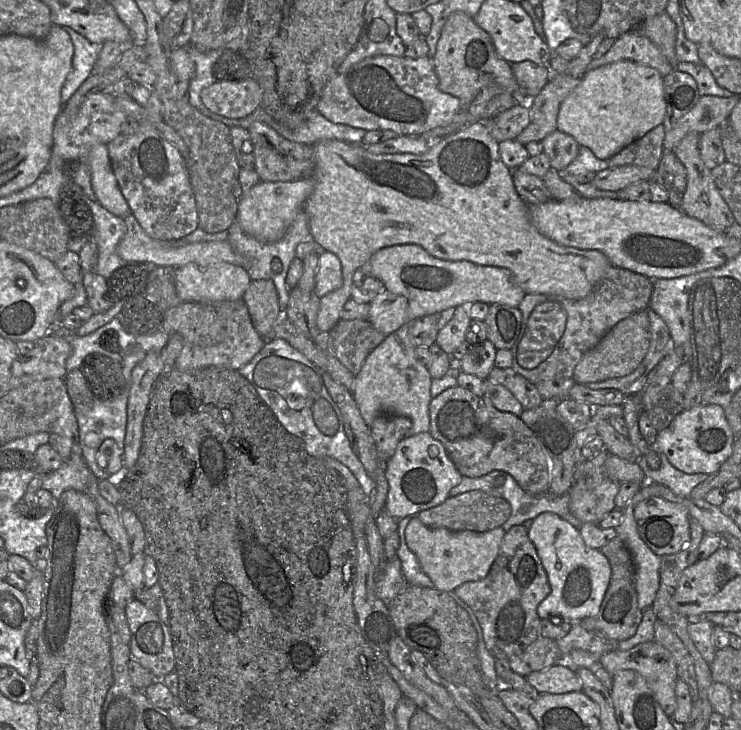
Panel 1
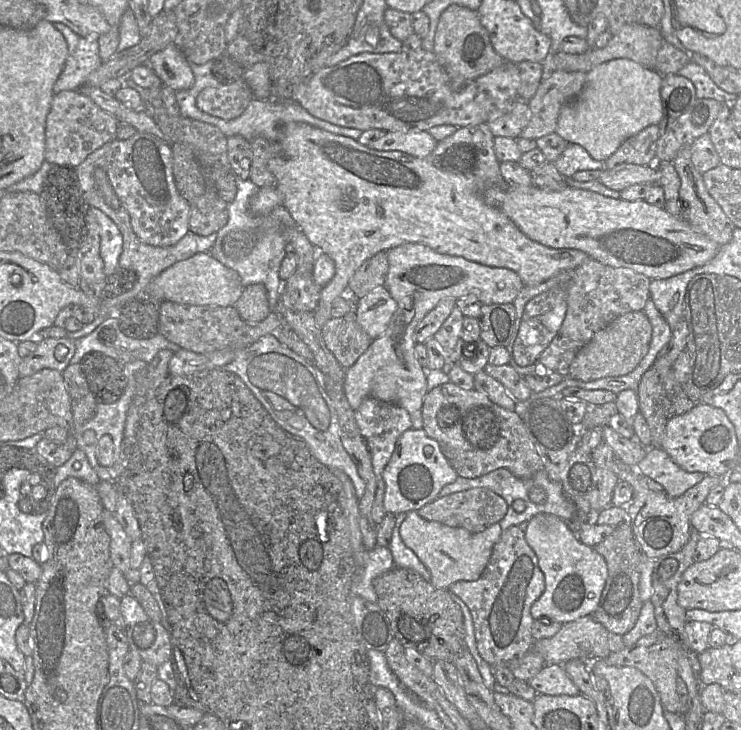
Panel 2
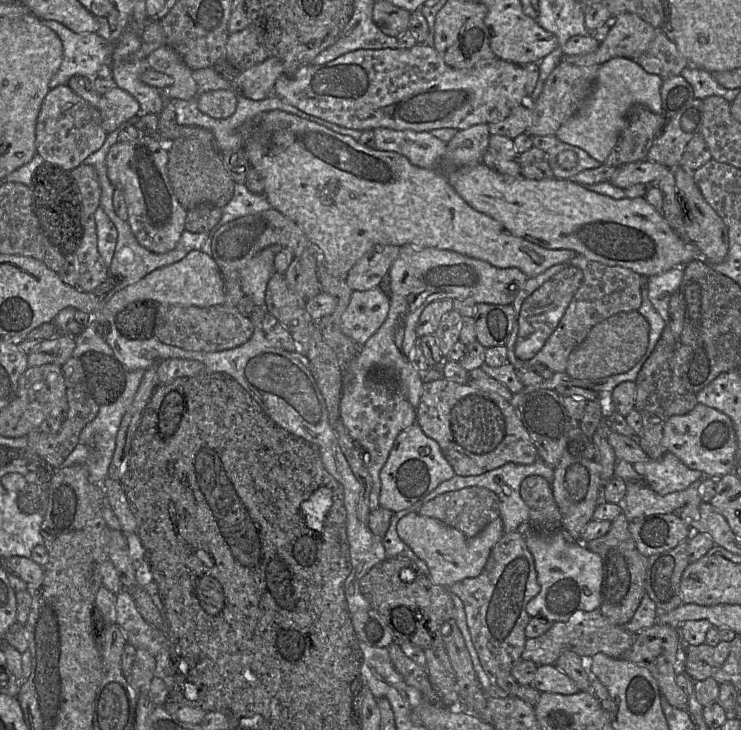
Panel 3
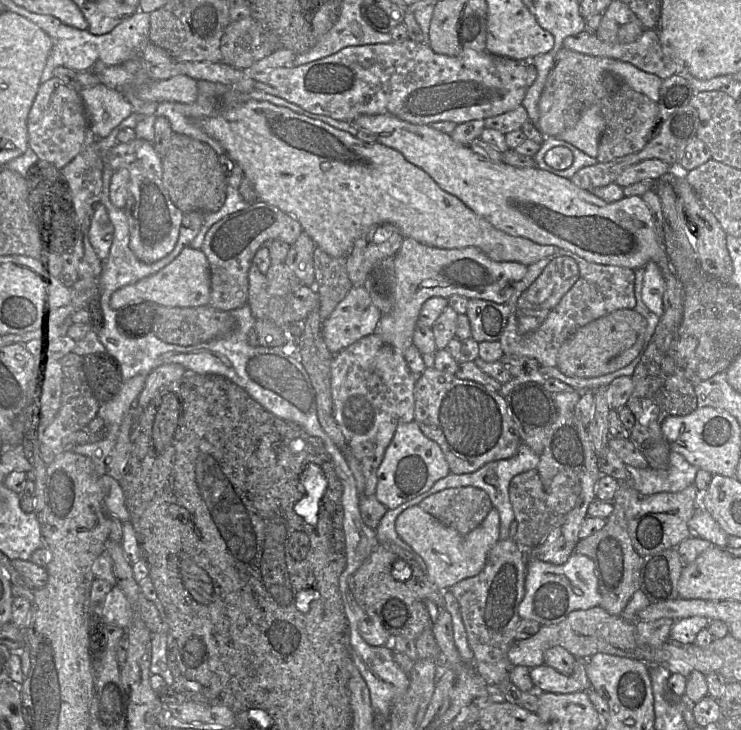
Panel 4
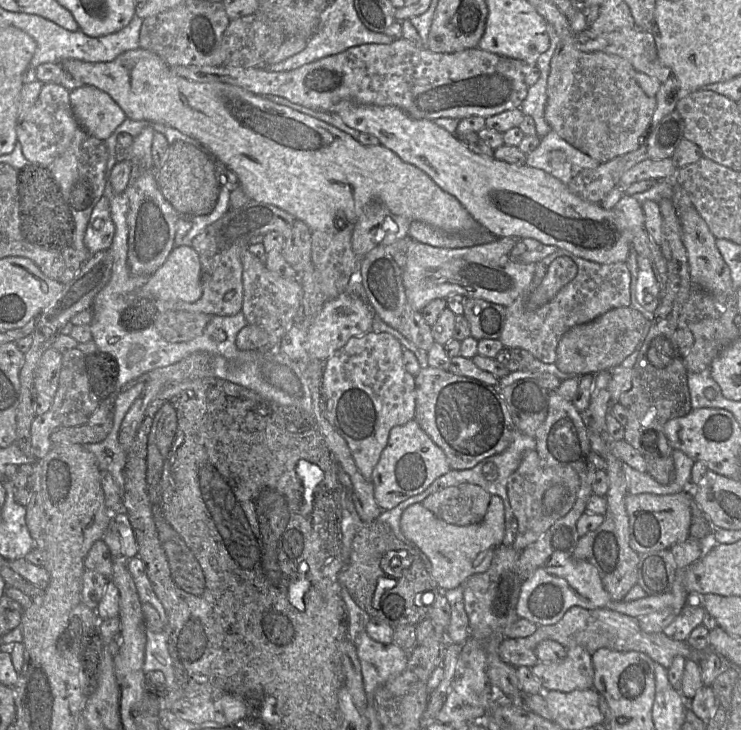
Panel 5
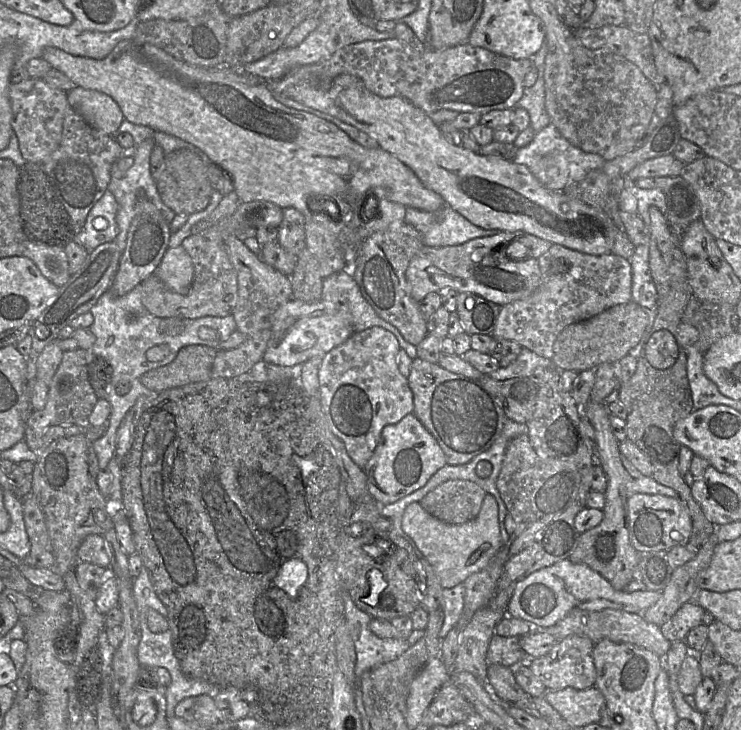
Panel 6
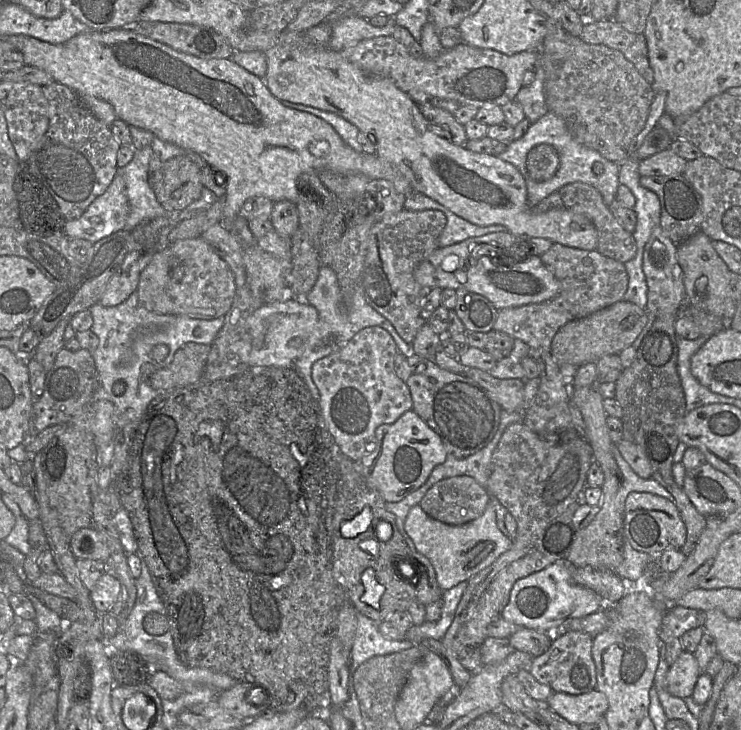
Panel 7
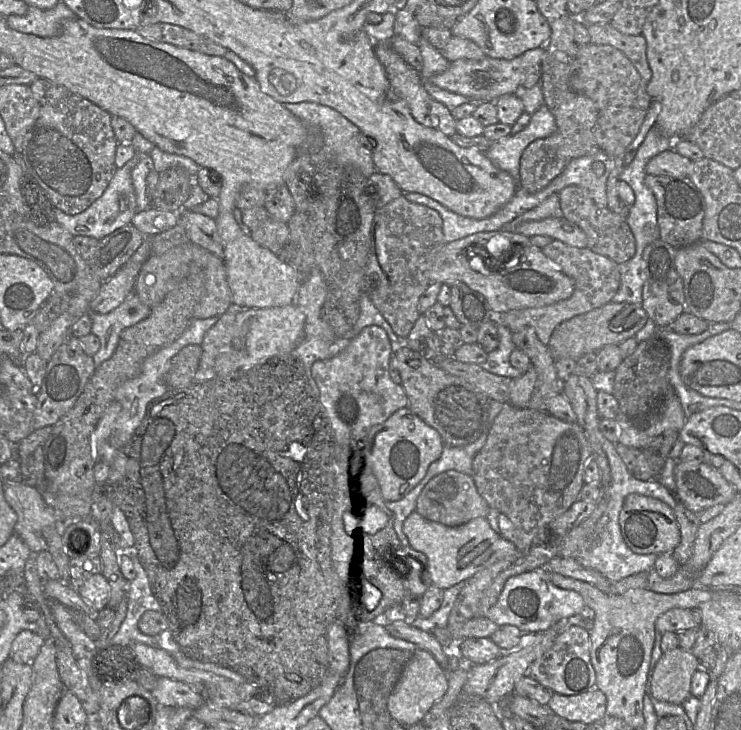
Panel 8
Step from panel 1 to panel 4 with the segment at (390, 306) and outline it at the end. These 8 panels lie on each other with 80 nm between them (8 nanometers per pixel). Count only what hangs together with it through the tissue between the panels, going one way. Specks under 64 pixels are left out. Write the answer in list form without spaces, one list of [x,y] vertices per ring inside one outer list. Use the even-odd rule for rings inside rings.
[[[353,286],[330,316],[322,322],[322,337],[336,355],[356,341],[373,334],[383,314],[363,286]]]

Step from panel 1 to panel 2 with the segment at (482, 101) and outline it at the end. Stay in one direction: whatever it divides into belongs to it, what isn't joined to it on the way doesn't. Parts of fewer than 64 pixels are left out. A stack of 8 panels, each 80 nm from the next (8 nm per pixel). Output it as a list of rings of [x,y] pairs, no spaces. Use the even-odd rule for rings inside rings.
[[[452,4],[440,15],[434,39],[434,53],[453,91],[458,91],[492,70],[505,60],[494,50],[488,31],[480,23],[477,11]]]

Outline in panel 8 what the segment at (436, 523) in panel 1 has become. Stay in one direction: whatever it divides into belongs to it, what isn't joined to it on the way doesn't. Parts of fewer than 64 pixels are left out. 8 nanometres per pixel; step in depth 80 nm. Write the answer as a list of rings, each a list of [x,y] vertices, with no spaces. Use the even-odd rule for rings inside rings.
[[[449,470],[434,476],[418,496],[415,511],[425,519],[445,526],[460,526],[479,517],[486,517],[489,506],[479,494],[471,475]]]

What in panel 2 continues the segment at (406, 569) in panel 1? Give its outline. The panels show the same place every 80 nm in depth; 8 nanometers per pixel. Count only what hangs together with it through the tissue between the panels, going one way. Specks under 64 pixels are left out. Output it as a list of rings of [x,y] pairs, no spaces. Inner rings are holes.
[[[408,512],[395,515],[395,526],[392,531],[388,548],[390,549],[396,567],[409,568],[419,573],[425,580],[431,581],[431,574],[418,556],[402,541],[400,526]]]

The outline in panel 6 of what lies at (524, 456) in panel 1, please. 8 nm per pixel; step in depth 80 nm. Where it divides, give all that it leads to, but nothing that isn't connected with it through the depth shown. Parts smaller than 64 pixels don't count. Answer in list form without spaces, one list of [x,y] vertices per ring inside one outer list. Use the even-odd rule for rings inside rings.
[[[419,357],[412,360],[407,377],[413,393],[413,413],[433,435],[448,464],[465,464],[488,450],[500,436],[507,419],[496,395],[481,381],[450,372]]]

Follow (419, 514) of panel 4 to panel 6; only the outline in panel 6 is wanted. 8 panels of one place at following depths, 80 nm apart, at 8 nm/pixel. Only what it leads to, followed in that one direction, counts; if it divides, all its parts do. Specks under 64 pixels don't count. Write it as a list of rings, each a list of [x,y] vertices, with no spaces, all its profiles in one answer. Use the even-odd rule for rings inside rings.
[[[486,494],[477,517],[466,523],[446,523],[429,514],[420,502],[412,502],[404,510],[401,526],[432,566],[443,589],[464,582],[468,576],[483,569],[503,545],[498,503],[491,494]]]

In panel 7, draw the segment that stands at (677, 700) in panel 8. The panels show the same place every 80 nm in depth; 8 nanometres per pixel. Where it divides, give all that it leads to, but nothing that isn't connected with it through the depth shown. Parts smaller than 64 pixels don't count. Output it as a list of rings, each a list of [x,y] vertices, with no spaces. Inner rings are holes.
[[[684,650],[669,666],[666,674],[666,690],[682,699],[690,697],[702,672],[694,653]]]

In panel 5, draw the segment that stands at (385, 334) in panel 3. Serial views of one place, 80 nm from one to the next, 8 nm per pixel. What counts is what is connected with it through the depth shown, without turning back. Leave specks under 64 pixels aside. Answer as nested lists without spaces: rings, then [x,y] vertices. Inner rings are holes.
[[[501,237],[455,249],[437,248],[413,241],[408,248],[403,271],[403,286],[411,308],[421,312],[432,300],[447,299],[451,295],[509,306],[529,287],[535,271],[535,264],[510,258],[509,253],[519,239],[523,238]]]

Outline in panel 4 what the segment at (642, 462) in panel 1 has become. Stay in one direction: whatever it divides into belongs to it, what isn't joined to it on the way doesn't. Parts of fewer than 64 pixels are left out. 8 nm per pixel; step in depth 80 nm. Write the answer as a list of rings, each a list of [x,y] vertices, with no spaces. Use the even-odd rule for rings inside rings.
[[[675,451],[670,452],[669,467],[666,471],[628,465],[626,468],[630,474],[630,486],[644,495],[682,491],[694,483],[700,469]]]

